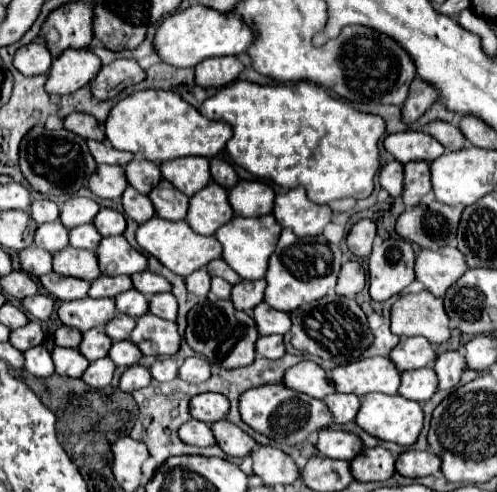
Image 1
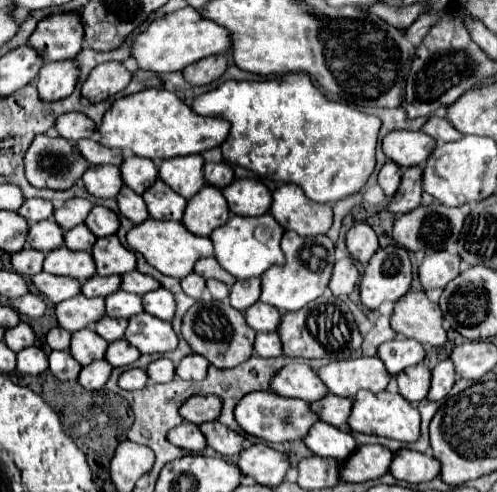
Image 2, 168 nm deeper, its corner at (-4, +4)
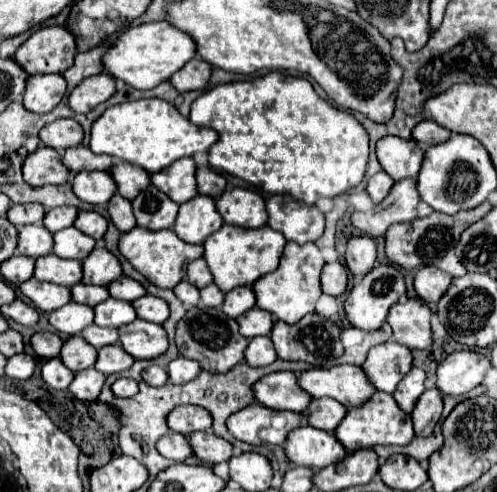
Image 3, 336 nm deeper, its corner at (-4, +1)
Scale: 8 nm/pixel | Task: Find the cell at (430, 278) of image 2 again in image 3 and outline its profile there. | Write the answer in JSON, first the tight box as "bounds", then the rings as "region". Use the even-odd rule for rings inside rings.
{"bounds":[415,266,453,302],"region":[[[425,266],[415,274],[415,290],[425,302],[439,302],[453,276],[437,266]]]}

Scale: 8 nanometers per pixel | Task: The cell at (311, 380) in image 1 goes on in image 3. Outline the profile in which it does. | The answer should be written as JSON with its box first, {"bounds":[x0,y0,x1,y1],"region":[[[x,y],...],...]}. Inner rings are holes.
{"bounds":[255,370,313,412],"region":[[[285,370],[267,374],[255,382],[255,400],[267,408],[303,412],[313,398],[297,384],[297,376]]]}

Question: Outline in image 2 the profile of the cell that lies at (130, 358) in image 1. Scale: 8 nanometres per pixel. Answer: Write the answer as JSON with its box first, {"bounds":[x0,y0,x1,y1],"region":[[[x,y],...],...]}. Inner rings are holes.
{"bounds":[105,339,139,367],"region":[[[125,339],[115,341],[107,347],[105,351],[105,359],[111,363],[111,367],[127,367],[131,363],[135,363],[139,359],[139,351],[135,351],[135,347],[131,347]]]}

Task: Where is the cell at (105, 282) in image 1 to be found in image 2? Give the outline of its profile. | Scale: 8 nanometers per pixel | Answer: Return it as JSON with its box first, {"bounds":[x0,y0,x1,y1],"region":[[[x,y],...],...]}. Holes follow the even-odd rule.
{"bounds":[81,275,121,297],"region":[[[93,275],[81,285],[81,293],[87,295],[87,297],[107,297],[113,291],[117,291],[119,285],[121,285],[121,277],[119,275],[109,275],[109,277]]]}

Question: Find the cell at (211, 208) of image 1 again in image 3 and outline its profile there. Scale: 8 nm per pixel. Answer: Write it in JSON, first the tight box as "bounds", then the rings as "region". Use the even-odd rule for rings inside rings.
{"bounds":[175,194,223,244],"region":[[[197,194],[193,200],[179,206],[175,222],[175,234],[191,244],[203,244],[205,238],[223,226],[223,218],[217,214],[215,200],[205,194]]]}

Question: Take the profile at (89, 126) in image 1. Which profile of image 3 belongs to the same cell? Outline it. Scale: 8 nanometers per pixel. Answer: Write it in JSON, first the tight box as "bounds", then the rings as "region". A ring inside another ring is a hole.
{"bounds":[39,118,83,150],"region":[[[59,118],[57,122],[47,124],[41,132],[39,138],[45,146],[51,146],[55,150],[67,150],[73,146],[79,146],[83,142],[83,126],[75,118]]]}

